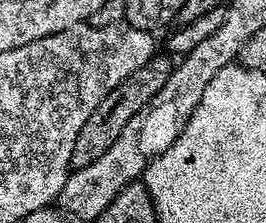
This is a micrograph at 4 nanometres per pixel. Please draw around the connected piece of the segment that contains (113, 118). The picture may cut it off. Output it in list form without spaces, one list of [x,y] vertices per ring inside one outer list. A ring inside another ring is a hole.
[[[157,54],[149,64],[134,70],[134,74],[118,82],[118,86],[114,86],[114,90],[110,90],[110,94],[106,94],[106,98],[102,98],[98,106],[94,106],[94,114],[86,118],[86,123],[82,125],[82,130],[78,130],[78,138],[74,141],[72,168],[90,166],[94,158],[102,158],[102,154],[106,154],[106,150],[114,146],[118,134],[122,134],[122,126],[126,126],[126,122],[130,122],[130,118],[134,118],[134,114],[138,114],[138,110],[142,110],[142,106],[146,106],[150,98],[154,98],[154,94],[162,90],[162,86],[166,86],[166,78],[170,78],[173,67],[171,55]]]

